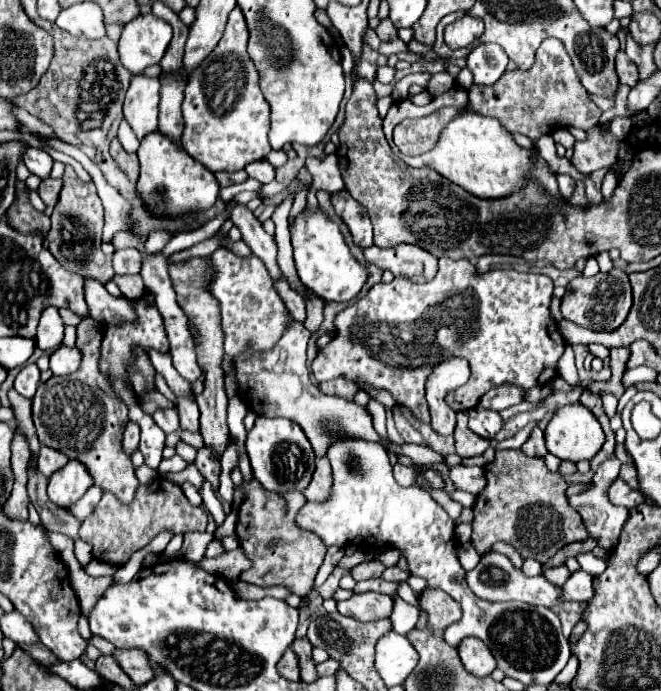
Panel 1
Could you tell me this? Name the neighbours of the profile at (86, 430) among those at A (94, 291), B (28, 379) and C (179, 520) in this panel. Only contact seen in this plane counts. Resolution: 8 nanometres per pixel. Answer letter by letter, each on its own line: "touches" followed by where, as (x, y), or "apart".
A: touches (97, 320)
B: touches (35, 392)
C: touches (119, 499)

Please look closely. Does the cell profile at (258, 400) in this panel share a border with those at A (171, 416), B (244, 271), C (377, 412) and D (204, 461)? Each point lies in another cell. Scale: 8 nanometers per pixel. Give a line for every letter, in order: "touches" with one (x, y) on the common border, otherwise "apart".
A: apart
B: touches (264, 350)
C: touches (373, 424)
D: apart

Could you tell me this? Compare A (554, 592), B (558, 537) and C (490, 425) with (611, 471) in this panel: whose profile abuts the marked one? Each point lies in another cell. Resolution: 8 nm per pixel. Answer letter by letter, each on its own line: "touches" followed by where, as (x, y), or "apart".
A: apart
B: touches (579, 515)
C: apart

